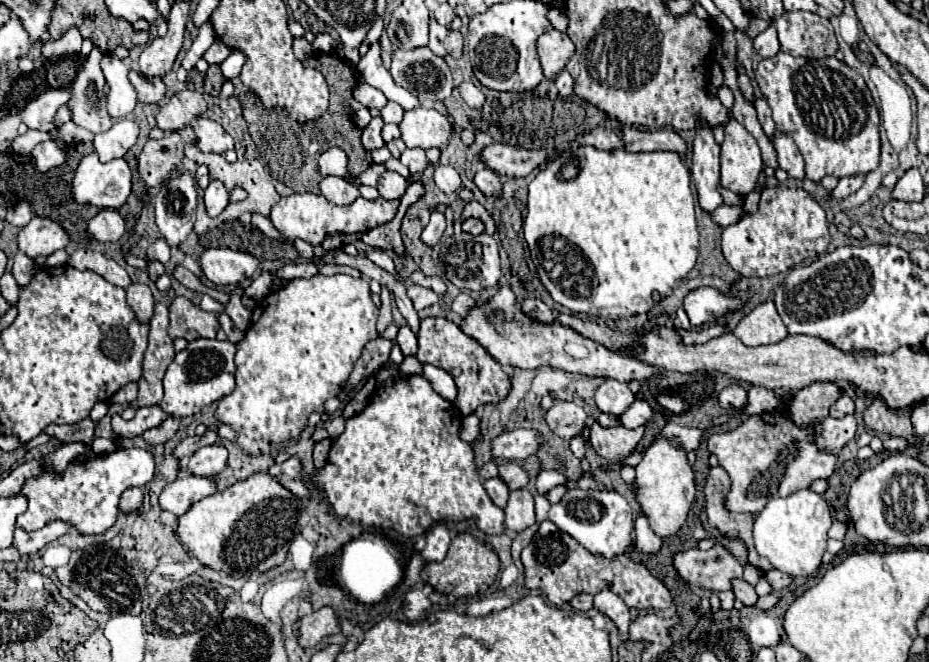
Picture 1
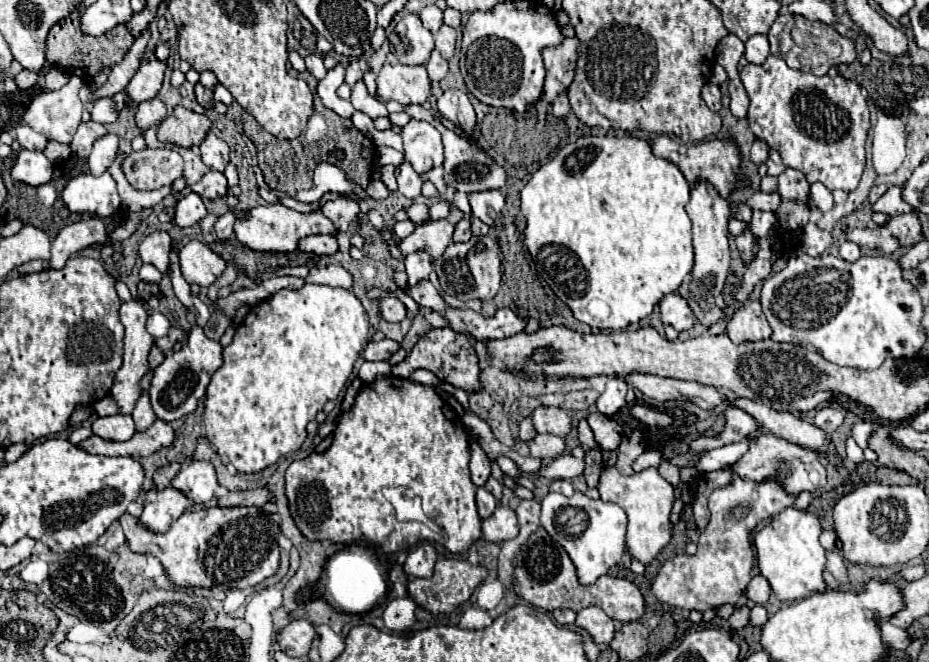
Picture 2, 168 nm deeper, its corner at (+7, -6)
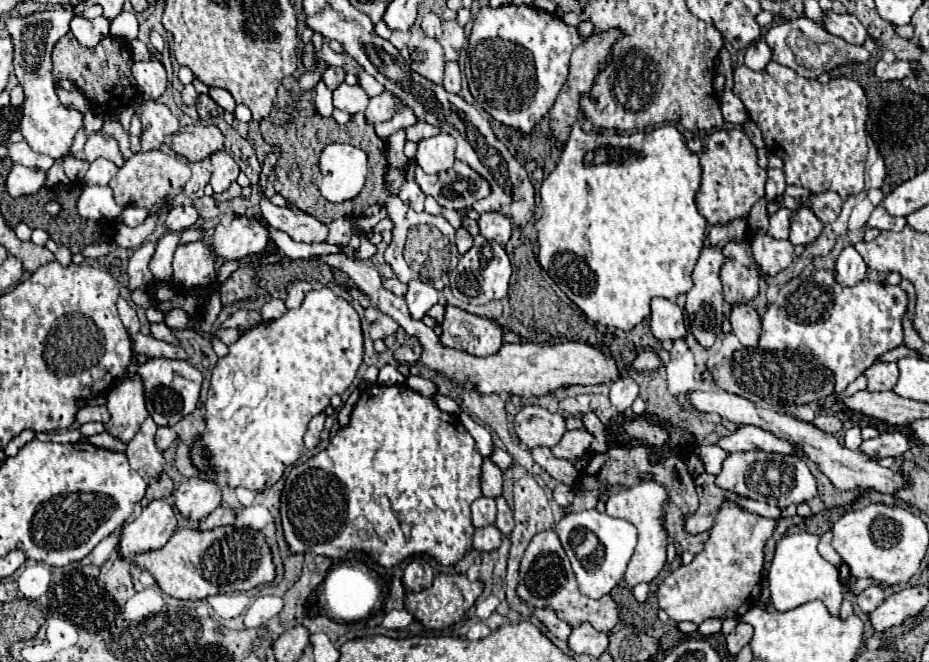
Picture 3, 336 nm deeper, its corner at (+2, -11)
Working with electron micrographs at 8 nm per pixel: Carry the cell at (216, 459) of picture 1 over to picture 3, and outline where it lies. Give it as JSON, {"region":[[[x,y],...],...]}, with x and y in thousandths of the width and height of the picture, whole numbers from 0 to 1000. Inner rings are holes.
{"region":[[[199,724],[188,742],[188,769],[206,787],[221,784],[229,769],[238,763],[238,742],[229,727]]]}

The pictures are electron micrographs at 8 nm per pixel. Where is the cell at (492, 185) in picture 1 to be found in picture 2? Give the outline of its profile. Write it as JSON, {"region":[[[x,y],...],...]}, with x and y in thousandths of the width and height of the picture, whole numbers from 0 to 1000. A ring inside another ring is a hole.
{"region":[[[538,287],[508,290],[508,293],[504,293],[504,302],[506,302],[506,311],[508,311],[508,323],[512,329],[523,335],[525,341],[536,338],[538,320],[540,320],[540,311],[543,311],[543,299],[540,299]]]}

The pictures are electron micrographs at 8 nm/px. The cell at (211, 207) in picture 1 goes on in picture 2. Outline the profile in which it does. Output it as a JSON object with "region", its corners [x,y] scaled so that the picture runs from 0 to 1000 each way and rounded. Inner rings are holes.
{"region":[[[205,290],[202,296],[198,296],[192,308],[189,308],[189,323],[187,323],[187,335],[189,341],[198,344],[198,341],[209,341],[213,338],[220,326],[224,323],[217,299],[209,290]]]}

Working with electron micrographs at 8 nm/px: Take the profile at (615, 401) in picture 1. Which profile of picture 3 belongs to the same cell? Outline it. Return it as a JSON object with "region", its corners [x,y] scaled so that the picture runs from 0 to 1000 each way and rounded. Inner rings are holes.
{"region":[[[666,569],[662,579],[658,579],[656,603],[666,624],[673,624],[686,603],[686,597],[688,597],[688,582],[679,569]]]}

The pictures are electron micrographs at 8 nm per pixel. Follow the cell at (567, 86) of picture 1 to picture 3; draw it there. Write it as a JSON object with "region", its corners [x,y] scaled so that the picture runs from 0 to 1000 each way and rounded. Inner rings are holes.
{"region":[[[623,186],[615,192],[612,213],[608,216],[608,225],[600,243],[600,252],[591,261],[591,267],[582,279],[582,310],[584,310],[584,328],[578,334],[580,349],[580,397],[582,403],[593,415],[593,421],[602,431],[602,437],[632,476],[634,485],[651,494],[664,494],[671,500],[681,497],[686,488],[690,488],[694,479],[699,479],[699,455],[701,449],[716,449],[720,455],[727,455],[733,443],[740,443],[744,437],[744,409],[752,391],[752,382],[757,376],[761,334],[750,319],[748,310],[748,292],[755,279],[755,249],[752,234],[744,228],[737,216],[735,201],[724,189],[714,189],[707,195],[701,195],[699,201],[681,201],[681,204],[632,204],[625,198]]]}

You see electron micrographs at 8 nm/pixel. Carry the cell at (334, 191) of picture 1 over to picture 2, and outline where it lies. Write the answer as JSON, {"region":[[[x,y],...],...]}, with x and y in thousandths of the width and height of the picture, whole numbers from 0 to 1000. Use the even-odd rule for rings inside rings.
{"region":[[[360,299],[347,311],[347,320],[351,323],[351,329],[355,329],[364,341],[366,350],[372,350],[377,335],[385,326],[388,311],[379,299]]]}

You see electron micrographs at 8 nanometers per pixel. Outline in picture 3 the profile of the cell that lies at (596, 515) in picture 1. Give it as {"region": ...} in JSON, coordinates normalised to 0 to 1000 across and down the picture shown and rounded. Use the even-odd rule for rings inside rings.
{"region":[[[636,769],[636,772],[608,778],[600,790],[597,802],[615,847],[619,875],[628,899],[636,905],[647,905],[649,899],[656,899],[658,890],[666,884],[675,860],[675,850],[681,838],[681,829],[686,820],[684,796],[673,784],[658,784],[653,775],[645,775],[643,769]]]}

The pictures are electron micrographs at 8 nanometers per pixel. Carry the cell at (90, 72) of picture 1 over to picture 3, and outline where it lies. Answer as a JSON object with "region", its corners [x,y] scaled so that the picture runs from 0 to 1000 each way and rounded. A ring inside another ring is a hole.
{"region":[[[100,201],[98,207],[94,207],[94,216],[89,222],[89,237],[94,243],[102,243],[107,237],[113,237],[117,243],[122,243],[126,252],[132,252],[135,240],[126,222],[126,213],[122,207],[115,207],[111,201]]]}

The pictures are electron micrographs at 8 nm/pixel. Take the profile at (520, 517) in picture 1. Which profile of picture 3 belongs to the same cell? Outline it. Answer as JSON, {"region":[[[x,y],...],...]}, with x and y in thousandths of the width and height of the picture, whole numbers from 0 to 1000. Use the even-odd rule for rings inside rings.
{"region":[[[533,793],[511,799],[511,805],[509,805],[509,829],[513,829],[513,832],[533,832],[537,826],[539,814],[541,814],[541,808],[537,805],[537,799]]]}

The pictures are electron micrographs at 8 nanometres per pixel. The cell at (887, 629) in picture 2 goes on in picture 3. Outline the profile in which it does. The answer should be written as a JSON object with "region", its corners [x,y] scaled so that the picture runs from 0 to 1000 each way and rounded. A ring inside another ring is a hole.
{"region":[[[940,887],[940,893],[927,893],[922,899],[922,914],[927,917],[927,923],[931,929],[935,929],[942,917],[946,917],[950,911],[950,905],[953,905],[950,887]]]}

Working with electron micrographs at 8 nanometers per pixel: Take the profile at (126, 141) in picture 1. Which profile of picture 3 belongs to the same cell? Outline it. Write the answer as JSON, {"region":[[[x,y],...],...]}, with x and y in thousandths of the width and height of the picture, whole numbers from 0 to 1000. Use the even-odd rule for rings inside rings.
{"region":[[[102,240],[96,252],[89,276],[91,279],[115,279],[126,258],[128,258],[128,252],[124,252],[124,246],[115,243],[115,240]]]}

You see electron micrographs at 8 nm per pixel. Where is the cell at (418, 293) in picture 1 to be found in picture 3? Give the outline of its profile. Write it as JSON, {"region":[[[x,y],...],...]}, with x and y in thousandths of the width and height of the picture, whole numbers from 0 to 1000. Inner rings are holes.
{"region":[[[404,464],[393,467],[393,488],[395,488],[395,503],[397,503],[399,515],[414,512],[414,509],[423,506],[423,503],[429,497],[429,491],[427,491],[421,479],[412,476],[412,473],[410,473],[408,467],[404,467]]]}

